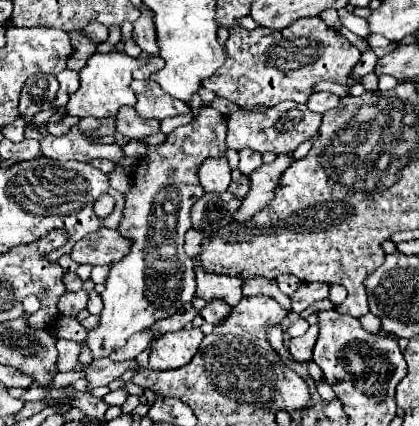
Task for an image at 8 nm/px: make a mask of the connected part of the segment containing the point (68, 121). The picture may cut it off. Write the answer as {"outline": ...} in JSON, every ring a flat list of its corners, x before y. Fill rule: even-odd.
{"outline":[[65,116,61,122,51,122,47,126,49,134,53,136,63,136,79,122,79,118,75,116]]}

